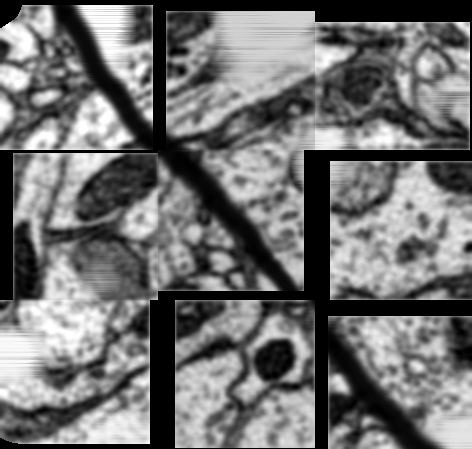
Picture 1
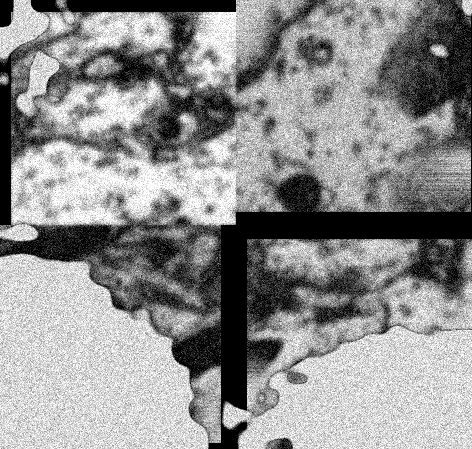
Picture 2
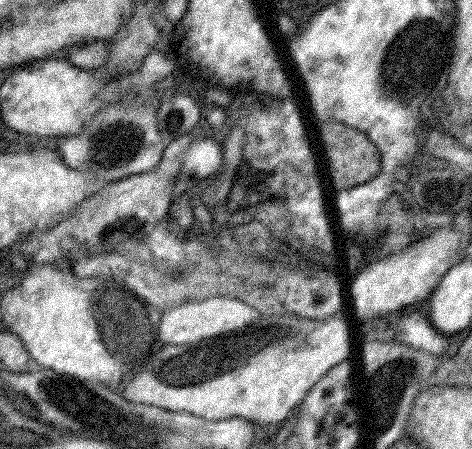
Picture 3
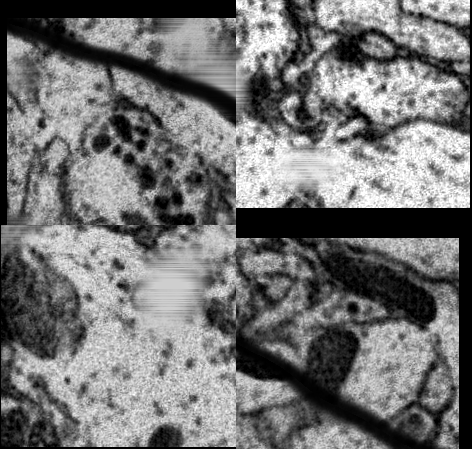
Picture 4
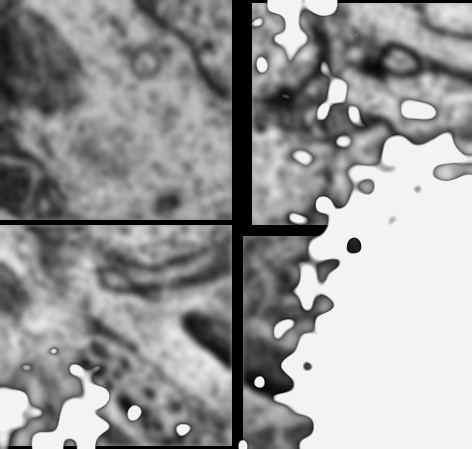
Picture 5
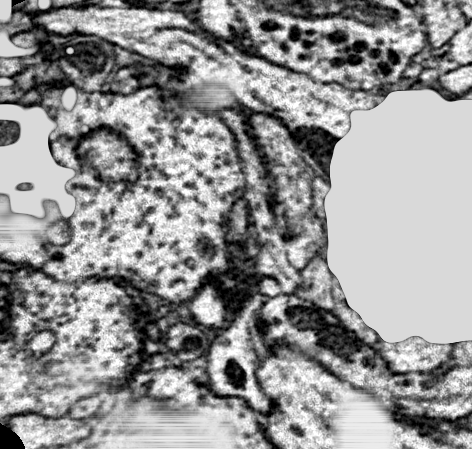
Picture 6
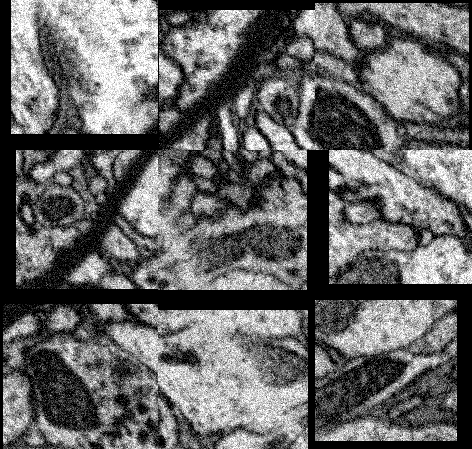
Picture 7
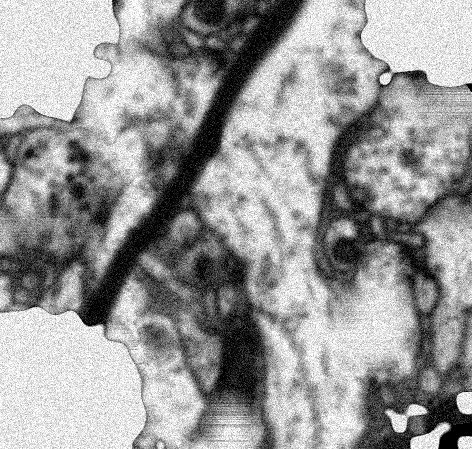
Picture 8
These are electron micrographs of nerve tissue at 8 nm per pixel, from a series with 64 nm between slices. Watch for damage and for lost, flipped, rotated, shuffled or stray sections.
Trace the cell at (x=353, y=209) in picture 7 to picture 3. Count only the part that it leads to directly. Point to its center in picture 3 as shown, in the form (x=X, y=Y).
(x=135, y=250)

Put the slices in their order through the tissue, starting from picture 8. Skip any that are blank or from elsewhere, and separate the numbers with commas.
8, 2, 4, 5, 6, 1, 3, 7

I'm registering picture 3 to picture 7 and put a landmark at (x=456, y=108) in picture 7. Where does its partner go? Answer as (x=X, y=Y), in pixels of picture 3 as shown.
(x=4, y=120)

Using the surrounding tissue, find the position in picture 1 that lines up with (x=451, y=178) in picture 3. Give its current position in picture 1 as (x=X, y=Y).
(x=379, y=82)

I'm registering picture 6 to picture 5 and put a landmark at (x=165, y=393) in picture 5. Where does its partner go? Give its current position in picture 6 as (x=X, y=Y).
(x=346, y=77)

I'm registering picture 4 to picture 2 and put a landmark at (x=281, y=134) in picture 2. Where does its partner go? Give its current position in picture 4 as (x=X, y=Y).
(x=183, y=379)

